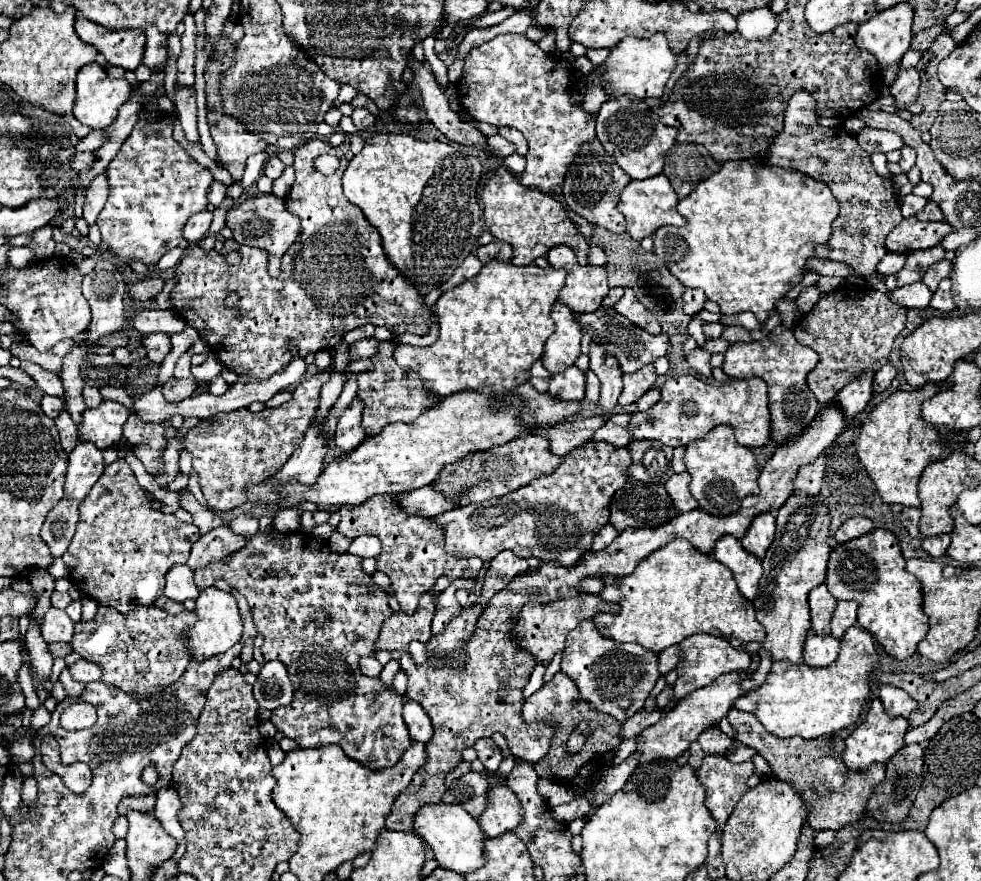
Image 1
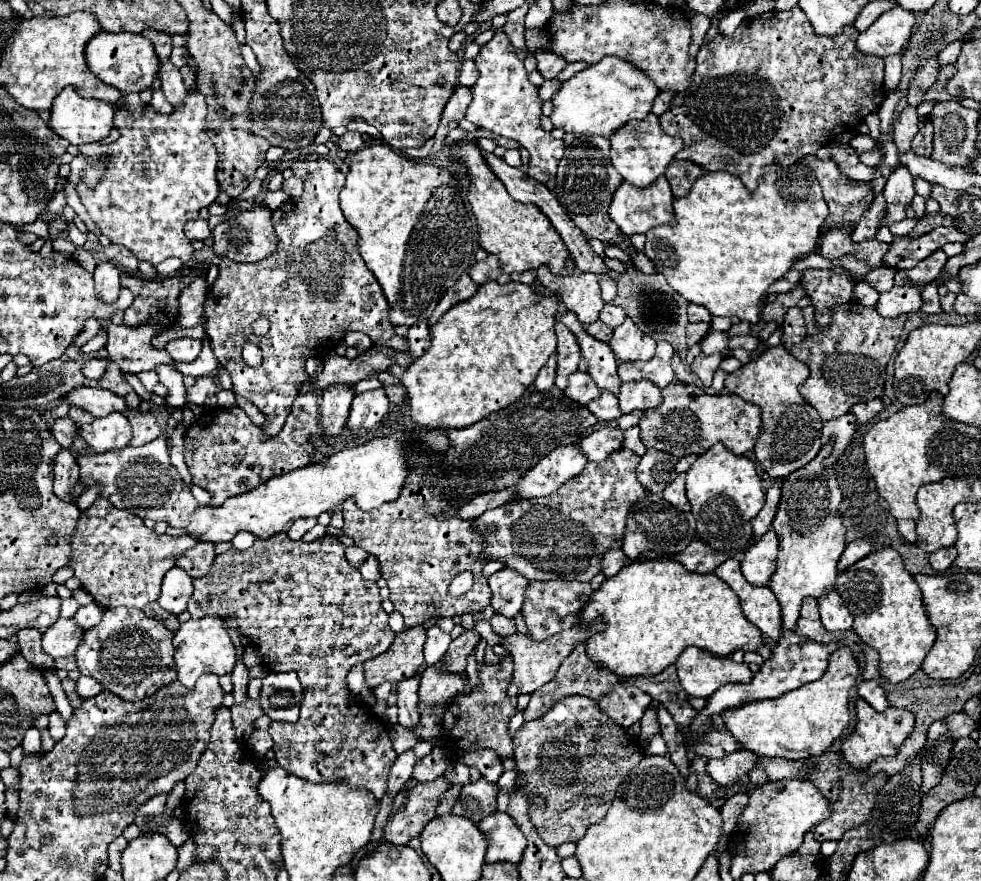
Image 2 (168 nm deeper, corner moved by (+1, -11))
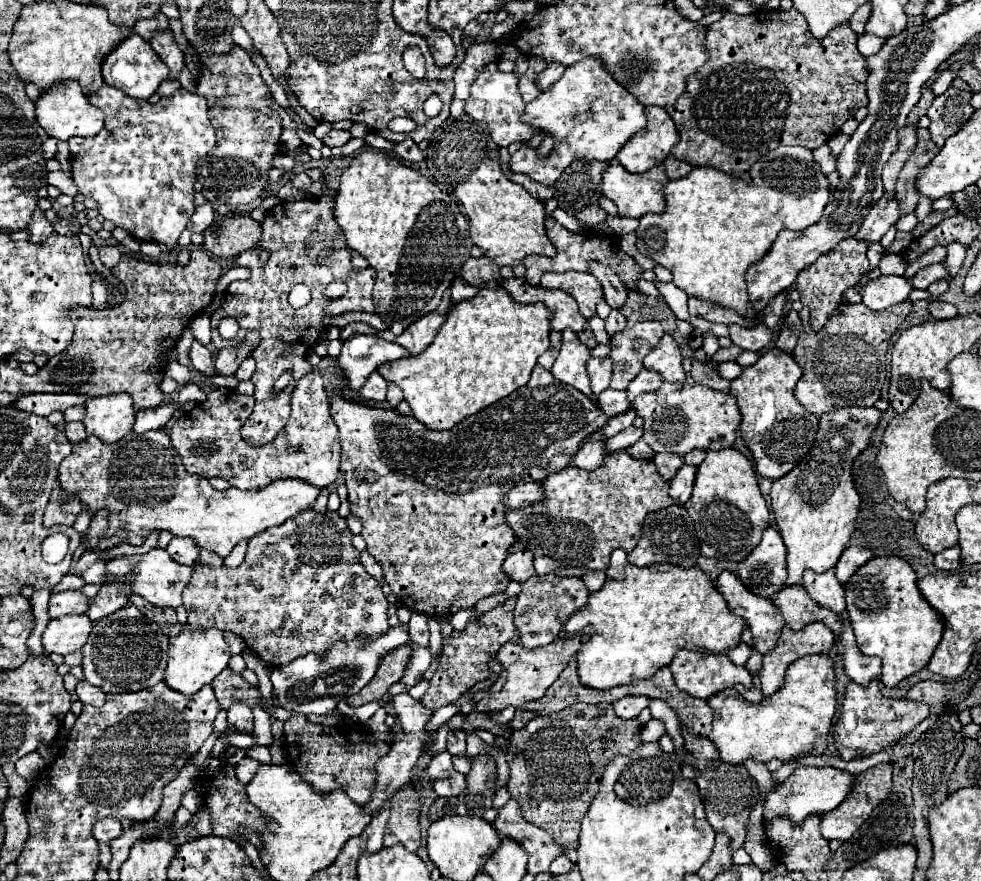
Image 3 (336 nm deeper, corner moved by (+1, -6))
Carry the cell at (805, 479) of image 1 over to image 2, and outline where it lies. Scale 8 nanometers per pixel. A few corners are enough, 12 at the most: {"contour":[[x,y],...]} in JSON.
{"contour":[[853,414],[825,422],[823,438],[835,438],[833,454],[827,464],[837,458],[851,442],[857,424]]}

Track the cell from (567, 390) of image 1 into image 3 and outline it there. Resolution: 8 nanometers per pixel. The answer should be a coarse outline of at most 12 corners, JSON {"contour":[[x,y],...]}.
{"contour":[[589,359],[587,373],[595,395],[611,381],[609,359]]}

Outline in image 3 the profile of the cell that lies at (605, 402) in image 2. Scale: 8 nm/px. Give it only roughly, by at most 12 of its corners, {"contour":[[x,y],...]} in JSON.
{"contour":[[605,389],[597,403],[607,417],[631,407],[625,391]]}

